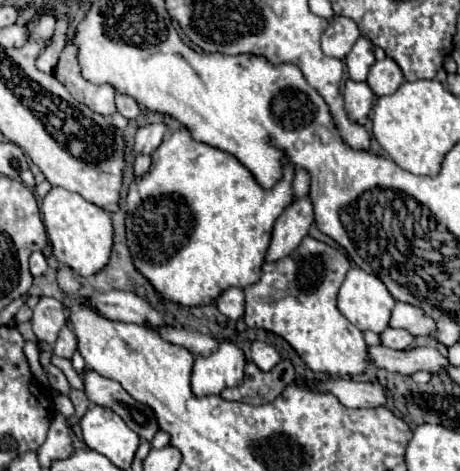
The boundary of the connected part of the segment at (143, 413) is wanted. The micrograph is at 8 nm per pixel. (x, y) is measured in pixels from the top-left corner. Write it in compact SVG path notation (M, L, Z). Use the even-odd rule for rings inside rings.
M92 369L86 371L82 375L82 379L84 379L84 393L94 405L100 405L104 409L112 409L116 415L120 415L124 419L124 423L134 433L152 441L154 433L158 431L158 423L156 423L156 417L150 407L134 401L122 389L120 383L106 379Z

